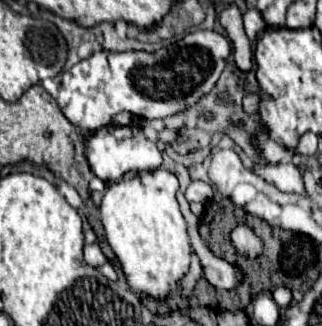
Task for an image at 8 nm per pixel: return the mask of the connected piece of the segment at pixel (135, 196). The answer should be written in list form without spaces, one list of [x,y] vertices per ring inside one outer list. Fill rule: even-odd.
[[[156,169],[112,183],[106,189],[100,205],[106,241],[122,265],[126,283],[132,291],[150,295],[158,301],[166,299],[170,291],[178,289],[180,279],[188,273],[192,255],[190,237],[176,201],[176,191],[178,179],[166,169]]]

